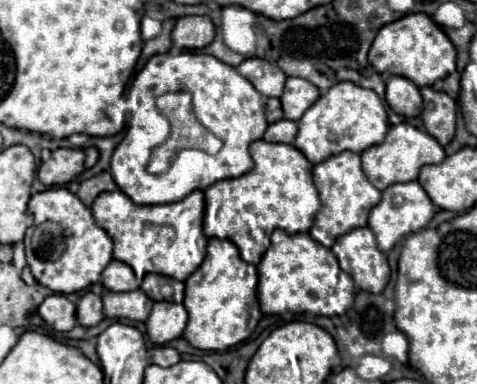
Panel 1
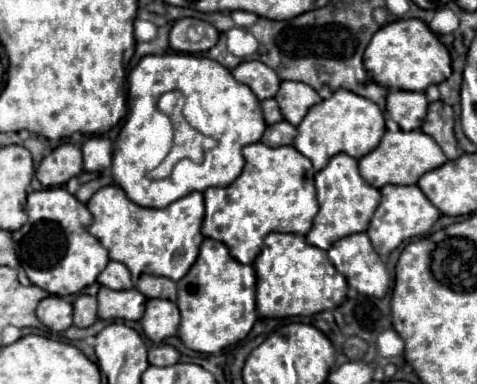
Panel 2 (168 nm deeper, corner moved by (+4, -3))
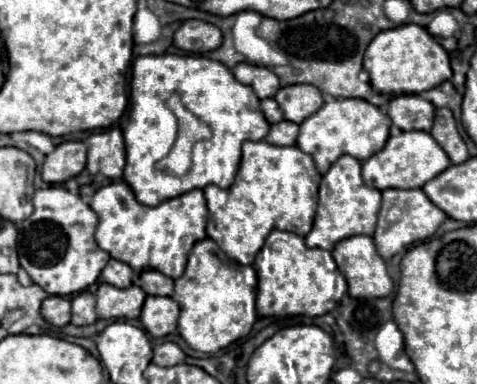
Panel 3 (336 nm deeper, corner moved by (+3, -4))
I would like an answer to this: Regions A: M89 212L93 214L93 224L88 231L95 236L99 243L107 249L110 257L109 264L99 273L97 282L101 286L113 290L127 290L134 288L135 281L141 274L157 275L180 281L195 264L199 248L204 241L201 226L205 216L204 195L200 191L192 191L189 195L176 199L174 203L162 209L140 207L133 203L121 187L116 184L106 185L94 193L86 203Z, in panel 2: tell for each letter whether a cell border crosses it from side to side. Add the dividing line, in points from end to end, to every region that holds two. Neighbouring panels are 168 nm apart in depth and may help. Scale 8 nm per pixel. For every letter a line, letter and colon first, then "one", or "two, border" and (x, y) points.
A: two, border (110, 260), (122, 262), (127, 267), (134, 281)

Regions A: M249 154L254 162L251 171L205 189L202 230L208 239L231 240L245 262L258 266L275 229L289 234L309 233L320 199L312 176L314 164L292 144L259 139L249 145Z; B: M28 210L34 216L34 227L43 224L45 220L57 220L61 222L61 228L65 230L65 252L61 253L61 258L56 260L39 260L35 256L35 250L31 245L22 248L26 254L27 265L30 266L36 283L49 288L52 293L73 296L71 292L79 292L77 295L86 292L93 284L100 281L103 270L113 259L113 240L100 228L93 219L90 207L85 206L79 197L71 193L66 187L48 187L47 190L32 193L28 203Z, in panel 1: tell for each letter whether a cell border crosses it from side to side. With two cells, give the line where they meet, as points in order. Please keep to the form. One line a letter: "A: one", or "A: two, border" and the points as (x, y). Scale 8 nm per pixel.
A: one
B: one

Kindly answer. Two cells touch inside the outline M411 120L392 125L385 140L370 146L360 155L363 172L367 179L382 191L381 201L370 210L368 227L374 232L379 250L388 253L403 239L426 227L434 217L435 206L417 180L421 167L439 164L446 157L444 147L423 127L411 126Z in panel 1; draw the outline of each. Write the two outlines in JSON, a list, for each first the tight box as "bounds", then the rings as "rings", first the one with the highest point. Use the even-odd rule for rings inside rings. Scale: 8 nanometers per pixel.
[{"bounds":[360,120,446,191],"rings":[[[405,120],[397,126],[390,126],[381,144],[370,146],[360,155],[365,176],[379,191],[385,191],[393,184],[417,180],[421,167],[426,164],[439,164],[446,157],[444,147],[431,134],[423,127],[418,125],[419,128],[415,128],[411,124],[411,120]]]},{"bounds":[368,180,435,253],"rings":[[[418,180],[393,184],[382,191],[381,201],[370,210],[368,227],[374,232],[379,250],[388,253],[398,243],[403,242],[406,236],[426,227],[434,217],[435,210],[429,195],[419,185]]]}]

